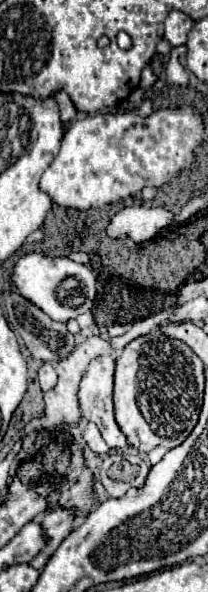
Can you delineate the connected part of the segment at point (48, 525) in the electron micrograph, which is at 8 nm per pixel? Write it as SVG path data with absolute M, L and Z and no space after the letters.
M56 508L42 518L42 530L46 536L46 544L44 544L44 550L40 550L40 554L30 560L32 568L42 570L46 566L48 558L54 554L54 550L60 546L60 542L70 534L72 518L74 518L72 512L64 510L64 508Z

